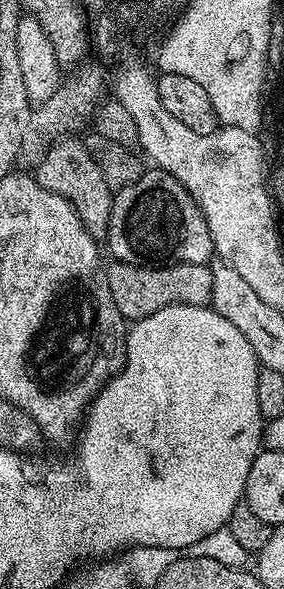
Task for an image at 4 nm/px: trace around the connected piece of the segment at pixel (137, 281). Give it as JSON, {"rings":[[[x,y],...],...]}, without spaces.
{"rings":[[[121,260],[109,263],[108,285],[114,306],[124,315],[125,321],[135,322],[146,318],[166,306],[185,304],[205,307],[212,299],[212,271],[208,264],[165,264],[149,266],[146,264],[127,264]]]}

